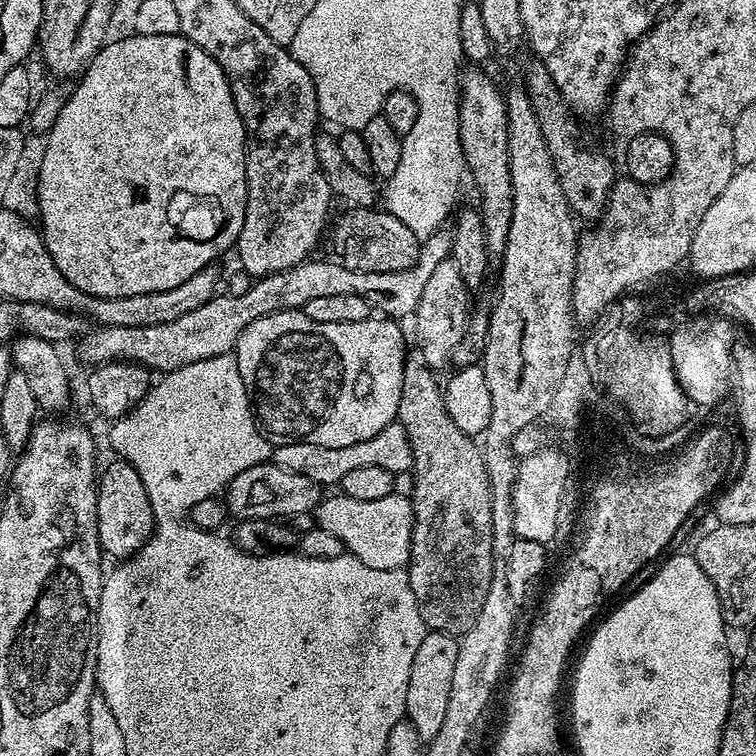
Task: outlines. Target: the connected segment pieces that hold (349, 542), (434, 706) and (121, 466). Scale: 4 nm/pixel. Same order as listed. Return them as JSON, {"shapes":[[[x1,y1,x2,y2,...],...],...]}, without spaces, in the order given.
{"shapes":[[[343,494,325,495,314,509,316,526,336,535,345,553,358,557,370,570,403,569,412,549,414,514,407,496,387,496,371,502,362,502]],[[429,631,414,654,414,666,410,666,410,686,406,690,406,719,414,726,421,741,427,742,442,730,446,718,446,706,450,702,450,681,454,678,454,666,458,663,459,639,444,632]],[[119,458,113,459,108,469,98,476,96,505,98,506,98,538,101,549,116,558,133,556,152,536,156,519,150,506,150,489,144,485,143,478,134,470,132,464]]]}

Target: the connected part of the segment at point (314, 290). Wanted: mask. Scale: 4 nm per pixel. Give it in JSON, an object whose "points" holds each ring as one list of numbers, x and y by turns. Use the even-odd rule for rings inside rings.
{"points":[[441,230,421,243,418,258,401,272,366,273,350,270,332,258,309,258,290,270,259,277,237,296,217,294,205,305,182,314,172,322,117,328,100,326,89,330,82,336,84,360,88,366,122,360,142,364,156,374,173,372,182,366,190,366,190,362,202,362,206,358,218,358,232,352,246,326,250,326,250,322,258,322,258,318,266,318,275,312,303,310,307,316,314,318,314,322,362,322,373,315,368,300,380,311,377,313,400,322,403,316,411,317,415,313,418,298,422,298,422,289,430,274,451,254,452,237]]}

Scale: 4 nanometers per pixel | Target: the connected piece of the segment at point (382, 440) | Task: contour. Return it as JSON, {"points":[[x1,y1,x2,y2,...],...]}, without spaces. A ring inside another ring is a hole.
{"points":[[393,422,374,434,374,438,366,438,366,442,358,442,354,446,318,446,301,440,277,443,272,450,271,463,293,474,302,474,302,478,310,478,310,482,315,484,336,486,342,478,346,478,346,474,361,466,382,466,382,470,392,473,409,471,412,466,412,447,410,438,406,438,406,430,399,422]]}

